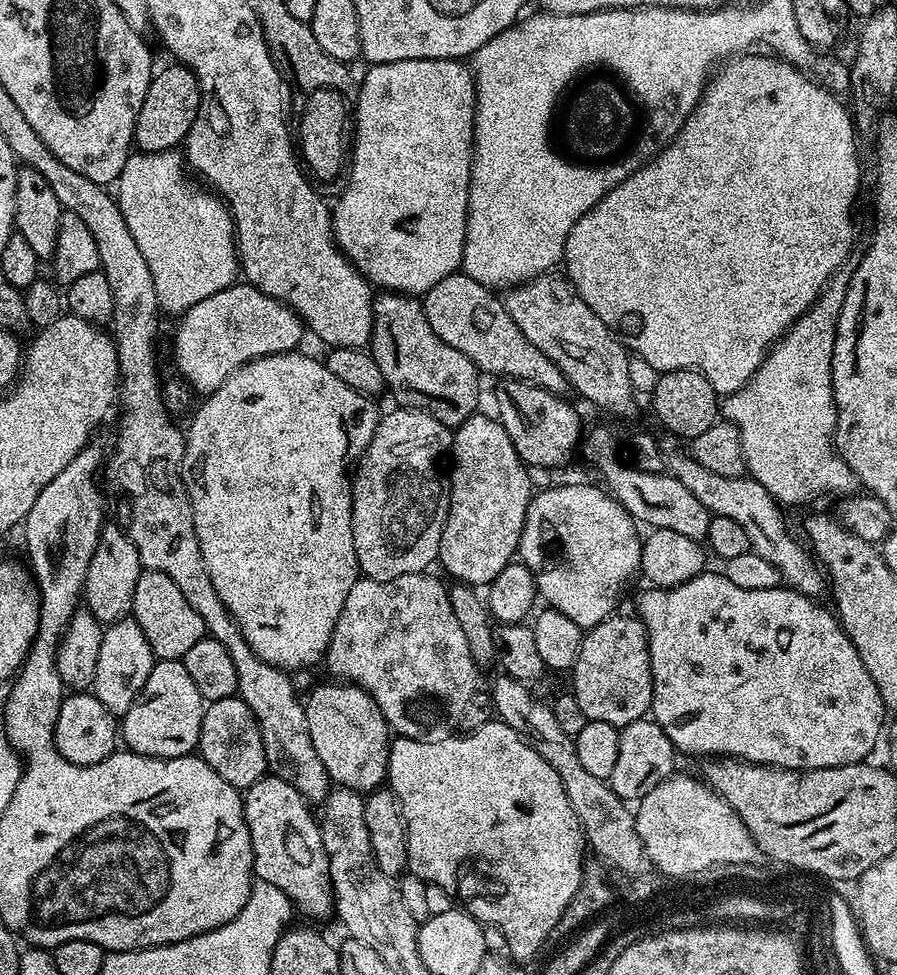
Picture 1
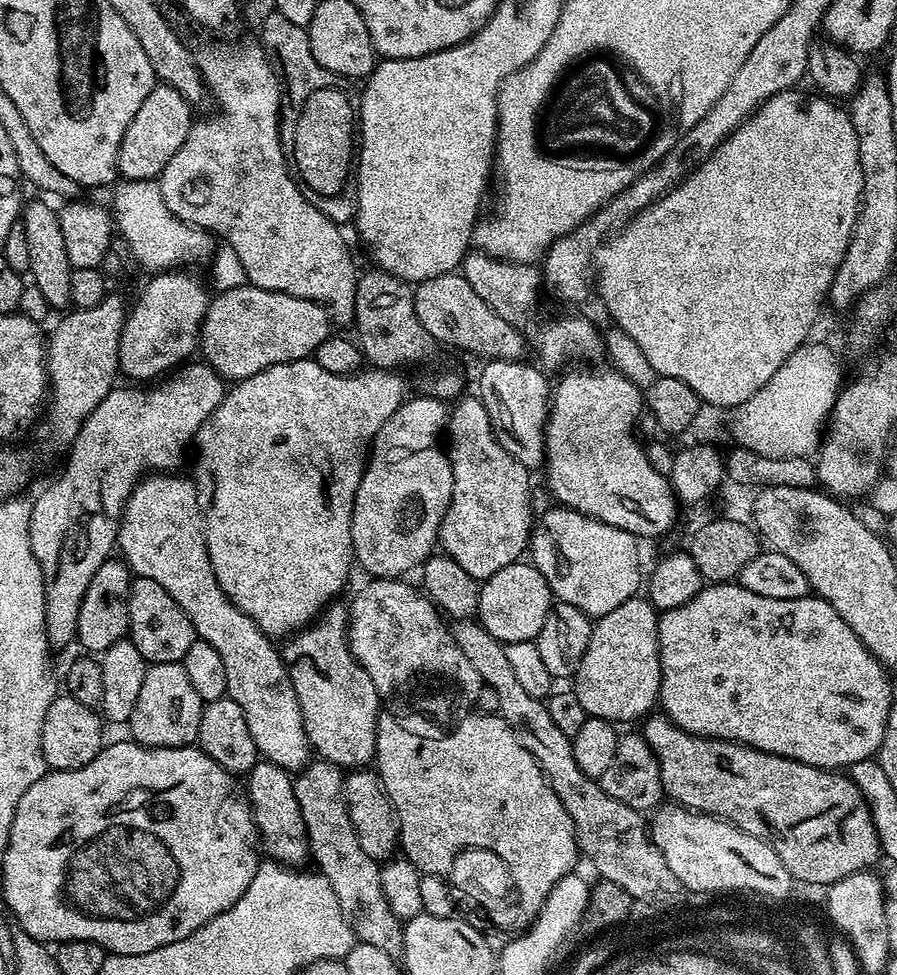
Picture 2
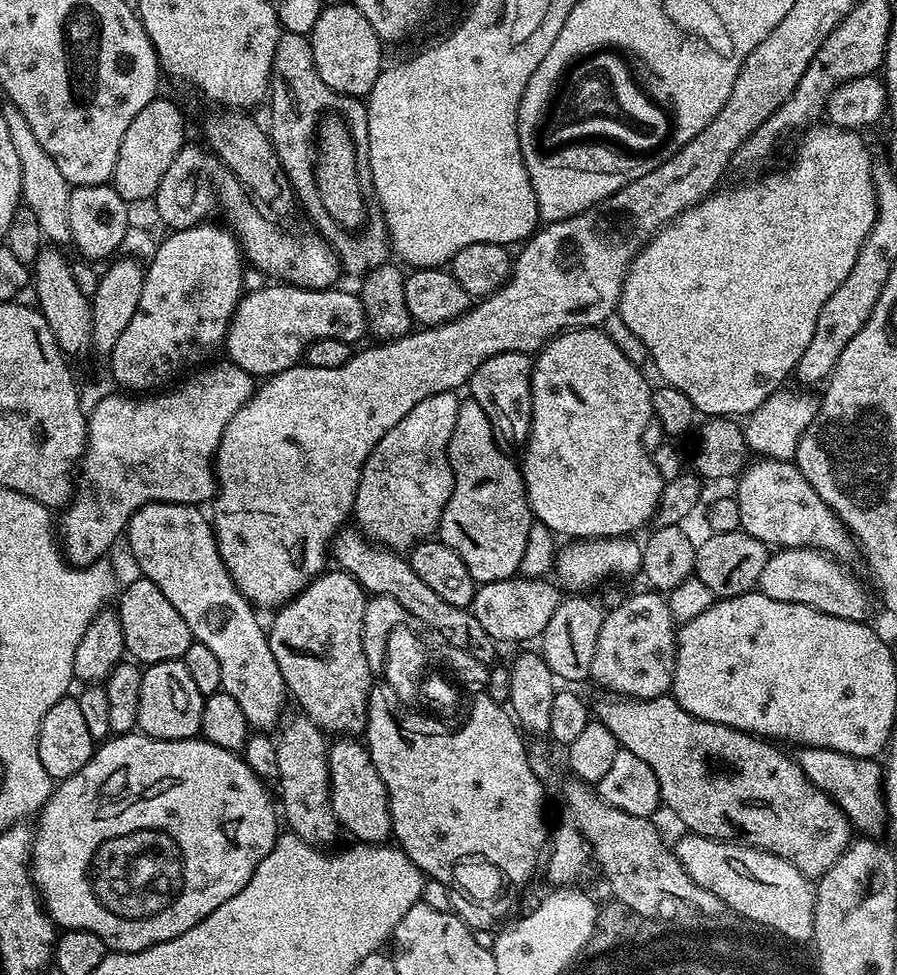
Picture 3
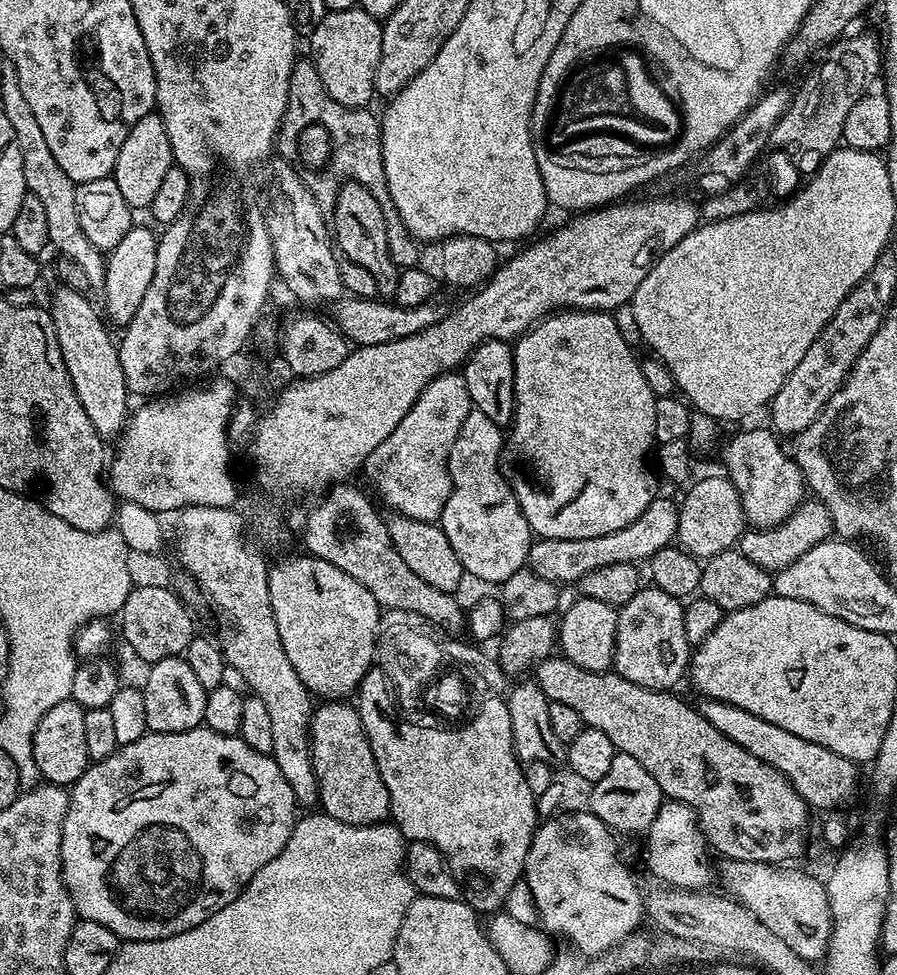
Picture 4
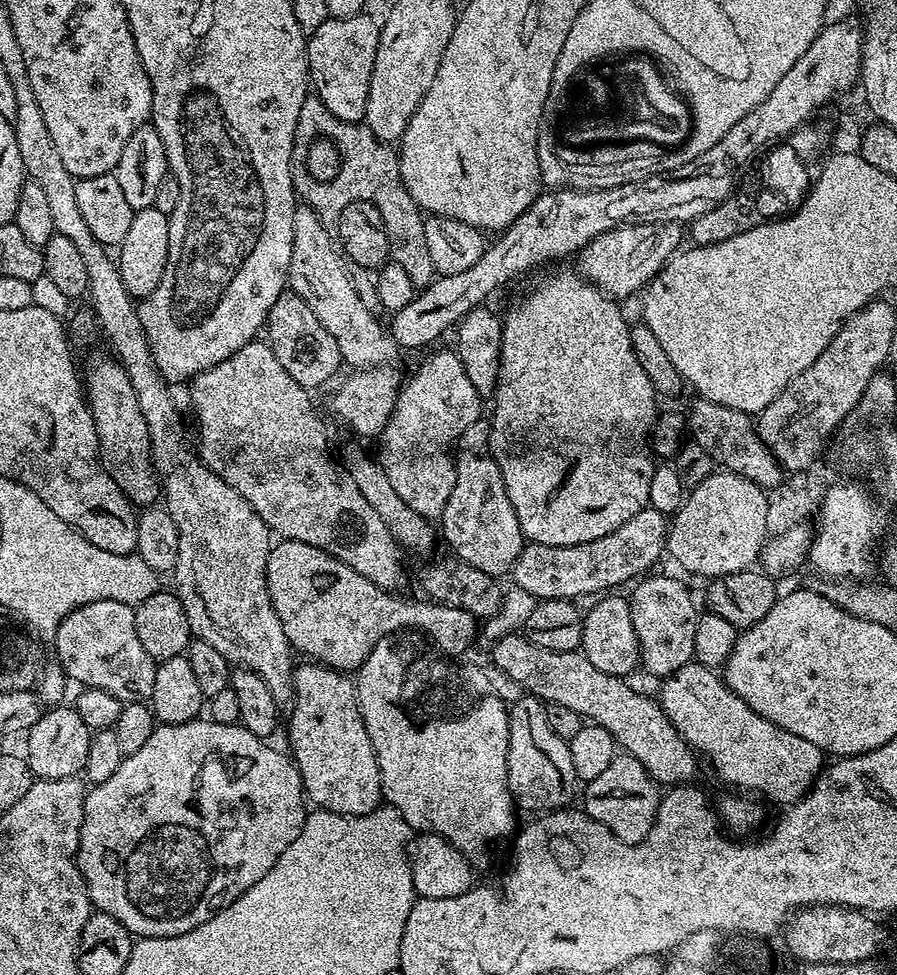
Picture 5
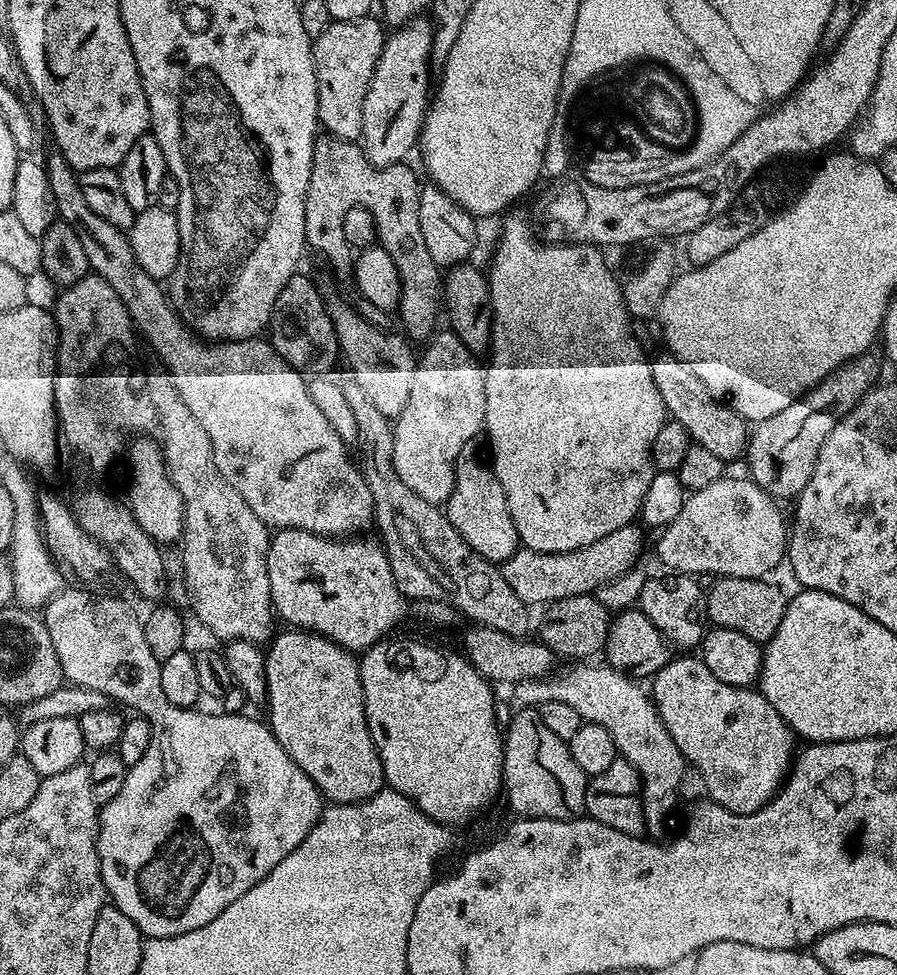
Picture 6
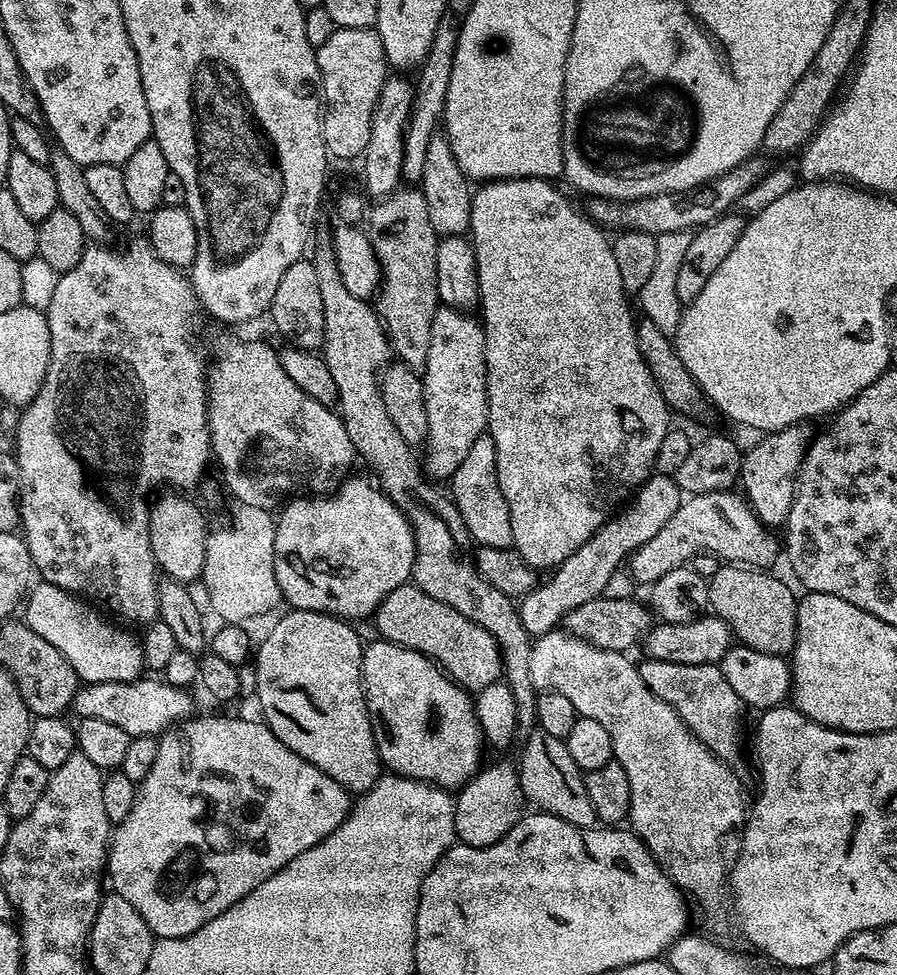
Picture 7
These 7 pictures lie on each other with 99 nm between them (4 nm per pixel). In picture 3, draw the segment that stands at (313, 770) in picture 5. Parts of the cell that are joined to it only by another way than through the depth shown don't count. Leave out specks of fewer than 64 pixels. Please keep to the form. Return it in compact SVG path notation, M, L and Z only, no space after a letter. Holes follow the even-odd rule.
M336 738L331 741L328 749L328 773L330 774L330 802L336 815L336 821L340 823L345 833L356 836L357 841L365 844L383 844L392 836L392 815L388 805L388 791L370 758L367 747L360 744L356 738Z

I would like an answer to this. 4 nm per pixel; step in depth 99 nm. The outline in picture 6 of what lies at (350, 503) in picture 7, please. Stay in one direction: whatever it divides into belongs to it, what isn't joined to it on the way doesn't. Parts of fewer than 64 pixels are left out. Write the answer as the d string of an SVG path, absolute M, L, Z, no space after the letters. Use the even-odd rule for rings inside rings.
M281 528L268 546L268 577L272 607L275 615L285 620L285 625L316 632L349 652L360 654L385 639L391 633L388 631L407 614L410 604L394 582L383 547L375 539L356 539L360 538L329 538L301 528Z

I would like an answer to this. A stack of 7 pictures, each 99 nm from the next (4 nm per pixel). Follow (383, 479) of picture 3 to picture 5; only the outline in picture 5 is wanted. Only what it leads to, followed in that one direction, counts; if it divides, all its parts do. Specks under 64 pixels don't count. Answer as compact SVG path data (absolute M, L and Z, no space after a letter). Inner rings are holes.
M452 350L434 353L401 387L396 408L379 441L378 459L402 502L427 520L443 517L446 502L450 502L450 490L454 490L456 481L454 449L466 426L481 419L480 404L482 397Z

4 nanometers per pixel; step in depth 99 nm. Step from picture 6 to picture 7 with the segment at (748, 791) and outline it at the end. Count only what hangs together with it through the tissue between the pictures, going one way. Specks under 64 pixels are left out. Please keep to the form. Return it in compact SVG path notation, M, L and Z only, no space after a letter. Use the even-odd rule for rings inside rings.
M644 658L638 664L642 682L654 690L662 702L666 702L680 715L685 726L703 742L712 753L725 762L735 761L740 748L740 711L738 694L715 664L678 665L677 662Z

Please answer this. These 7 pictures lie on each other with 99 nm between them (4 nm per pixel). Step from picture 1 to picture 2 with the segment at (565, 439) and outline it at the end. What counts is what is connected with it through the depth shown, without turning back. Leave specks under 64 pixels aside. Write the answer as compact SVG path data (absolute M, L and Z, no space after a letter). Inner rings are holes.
M490 360L480 372L478 395L486 406L486 414L492 419L498 442L522 466L539 469L544 463L544 431L548 428L550 407L550 380L543 376L535 363L522 360Z

